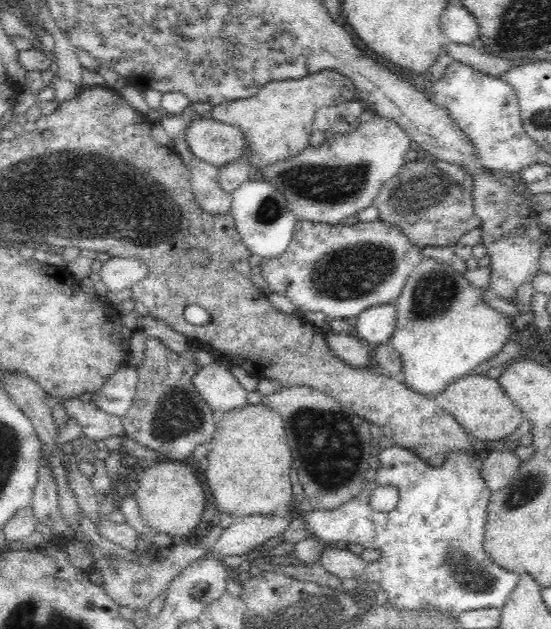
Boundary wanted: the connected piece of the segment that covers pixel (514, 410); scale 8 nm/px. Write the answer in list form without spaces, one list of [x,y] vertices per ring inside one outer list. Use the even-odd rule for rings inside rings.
[[[473,373],[455,379],[437,397],[437,403],[477,441],[505,438],[514,432],[525,418],[523,412],[505,395],[497,379],[475,376]]]

